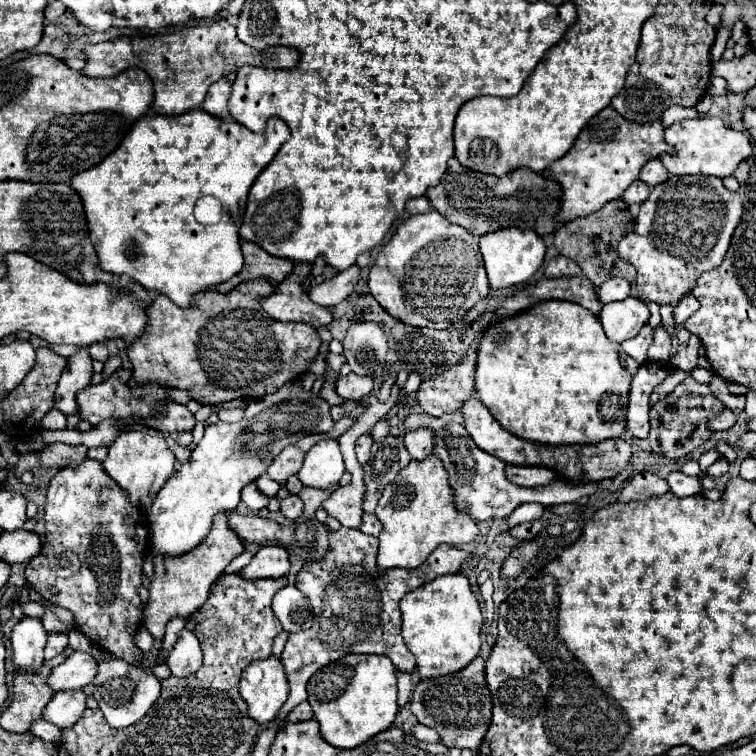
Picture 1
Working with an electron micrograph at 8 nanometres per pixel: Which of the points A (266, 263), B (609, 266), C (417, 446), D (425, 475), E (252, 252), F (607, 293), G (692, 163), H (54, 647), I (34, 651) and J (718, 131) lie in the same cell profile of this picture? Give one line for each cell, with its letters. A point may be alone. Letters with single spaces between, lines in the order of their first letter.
A E
B
C
D
F
G J
H
I

